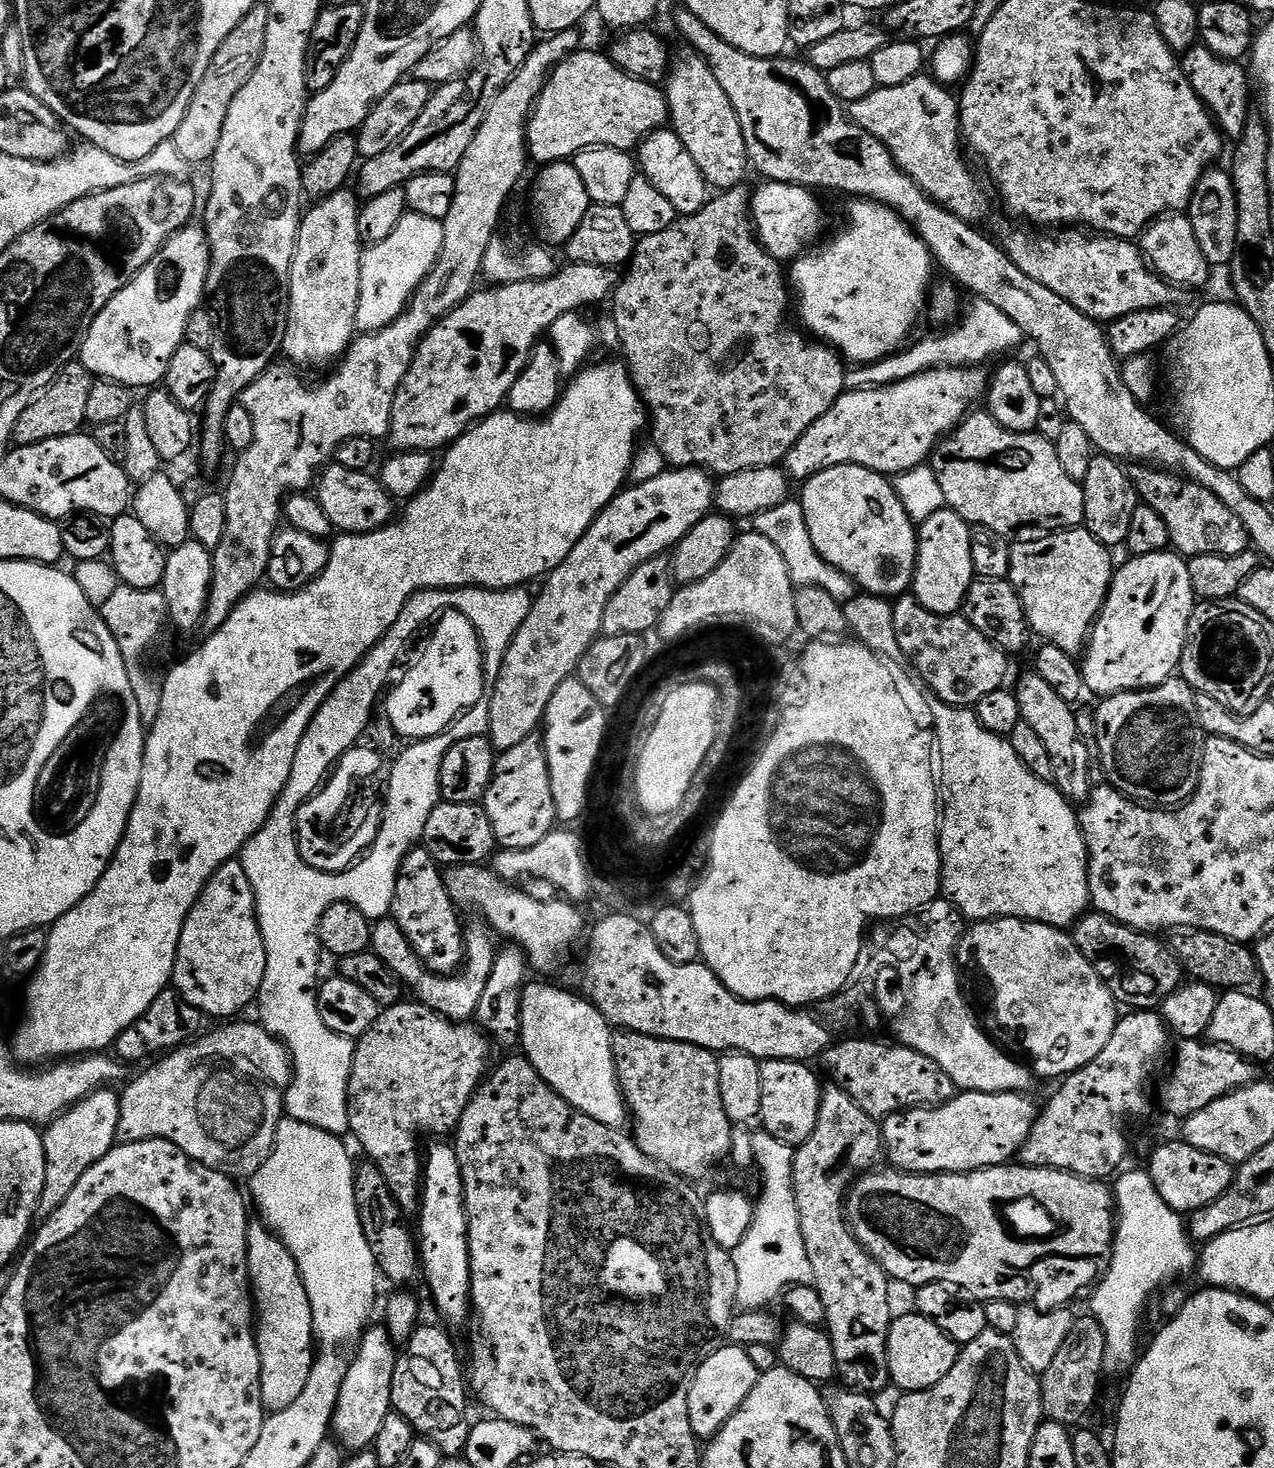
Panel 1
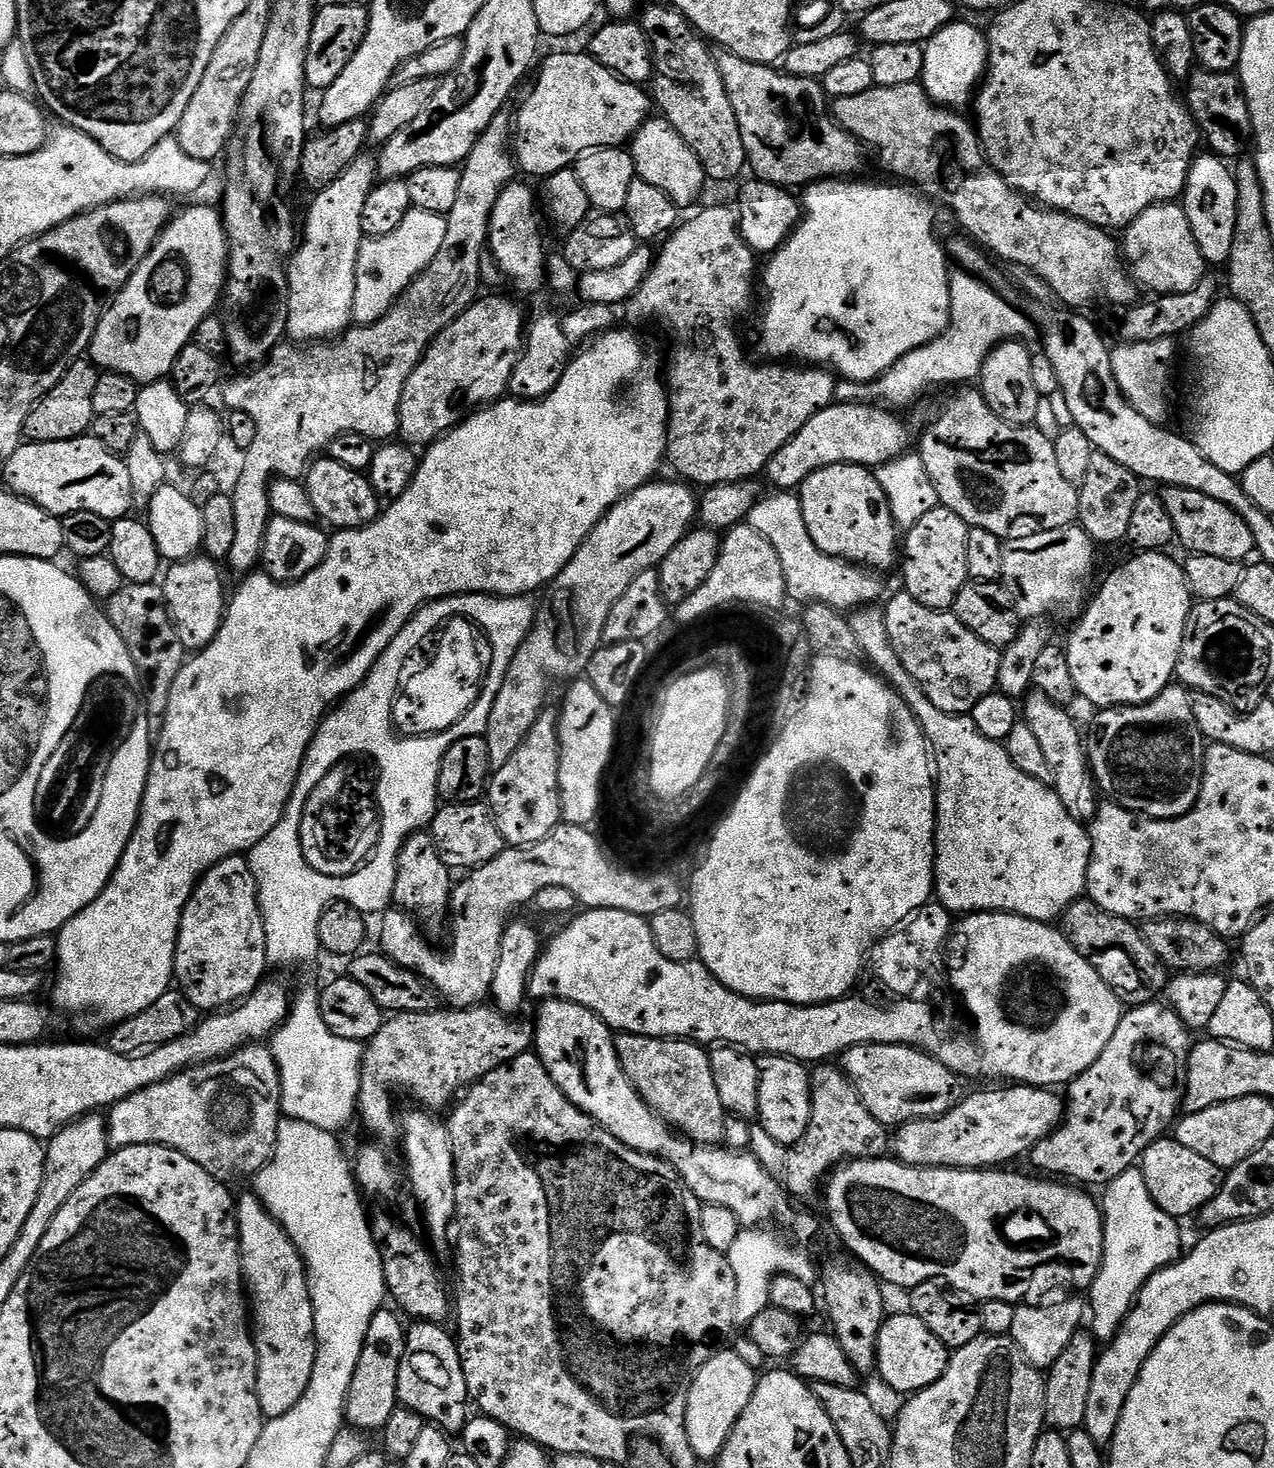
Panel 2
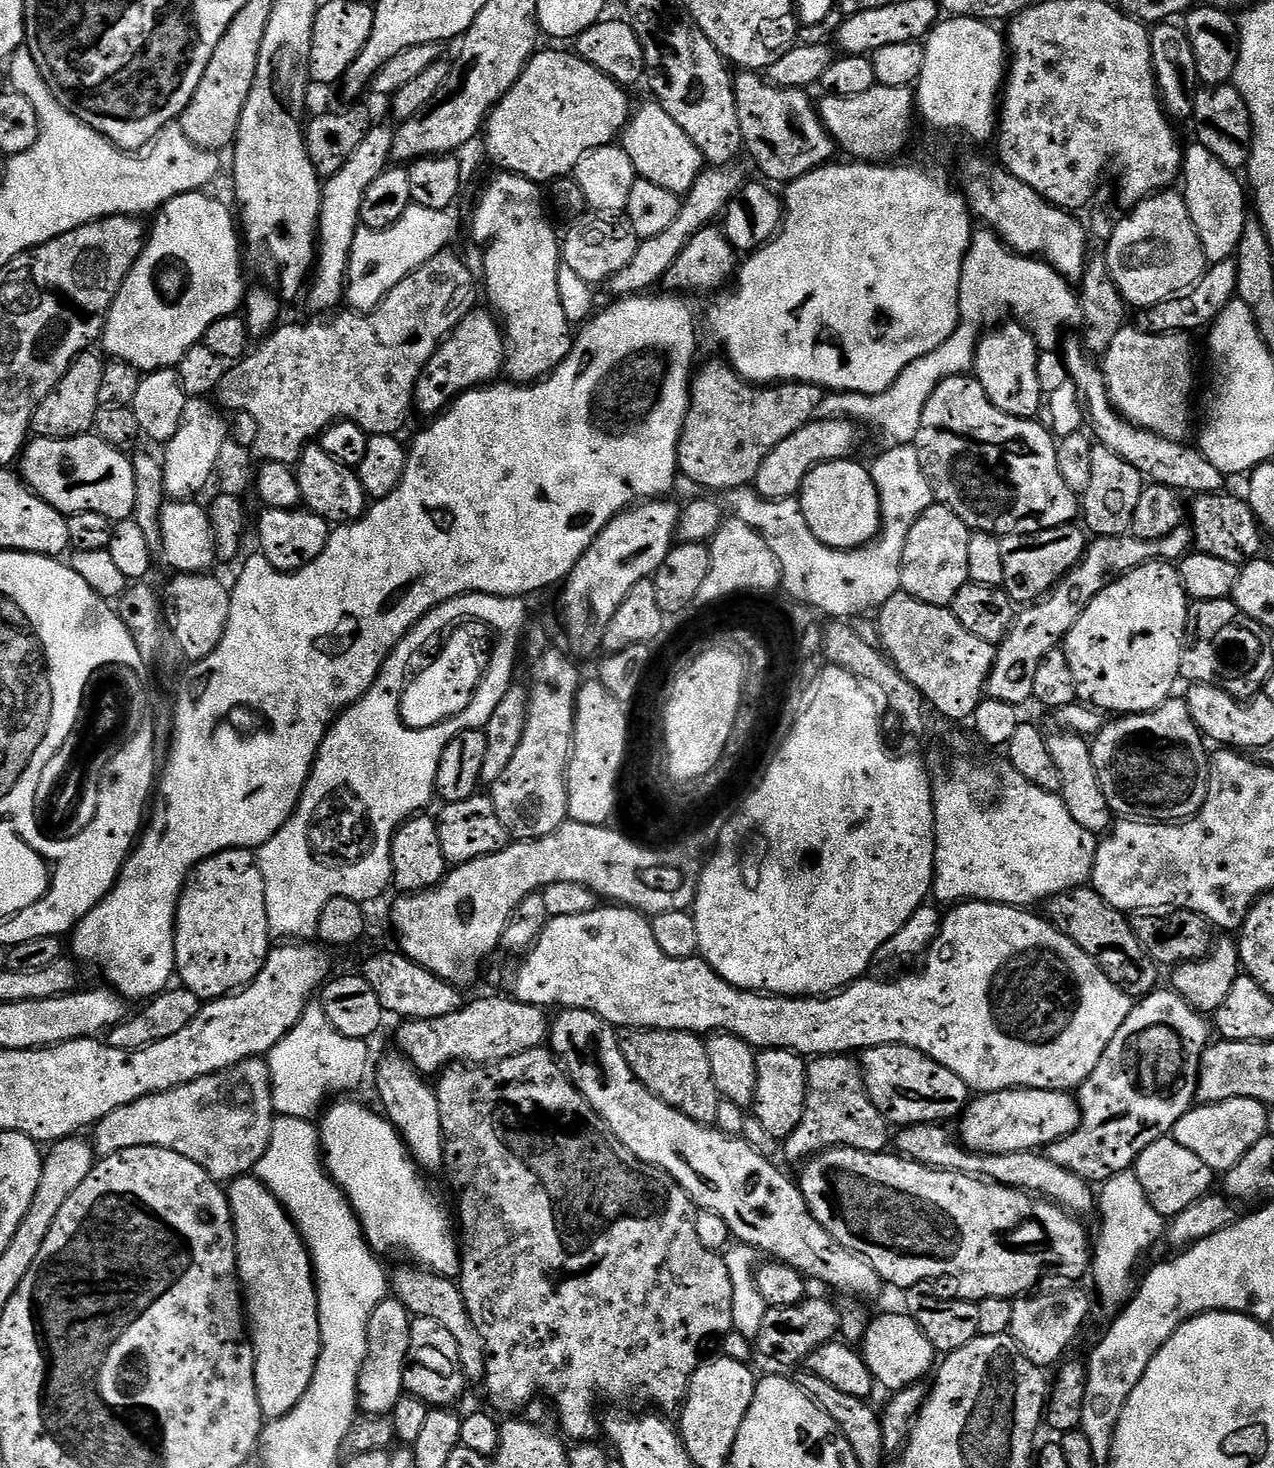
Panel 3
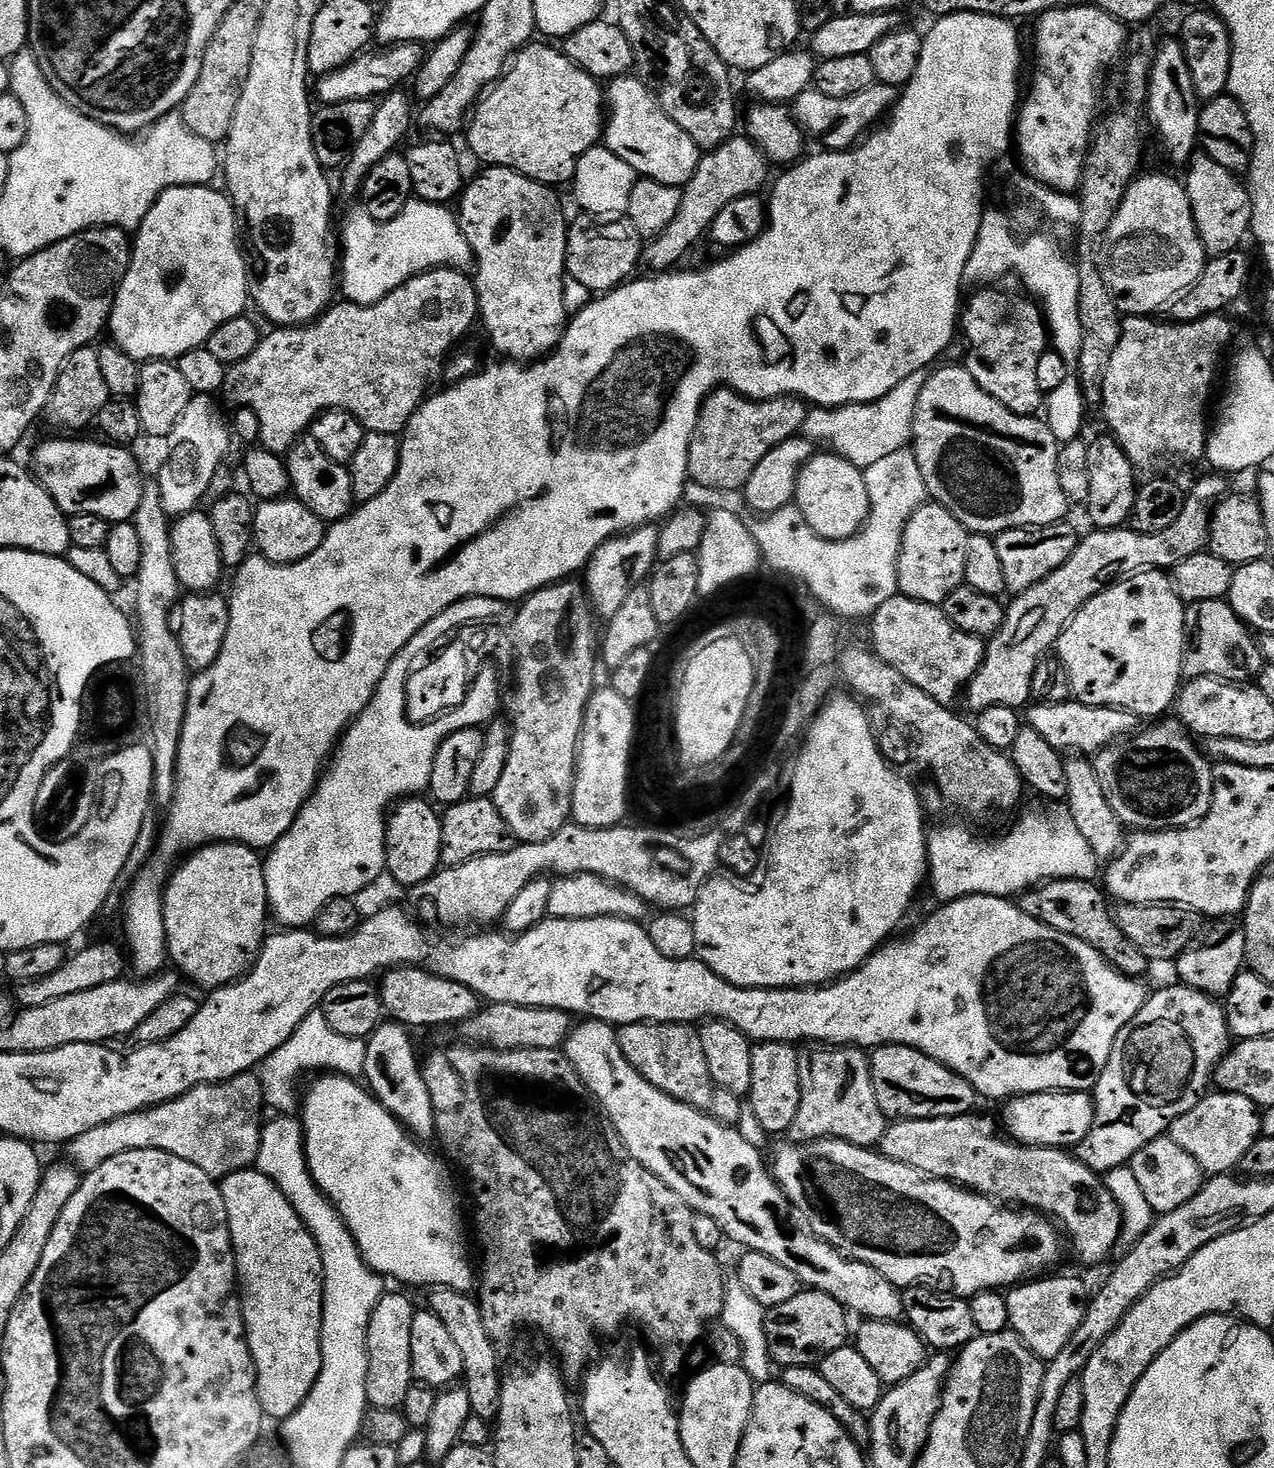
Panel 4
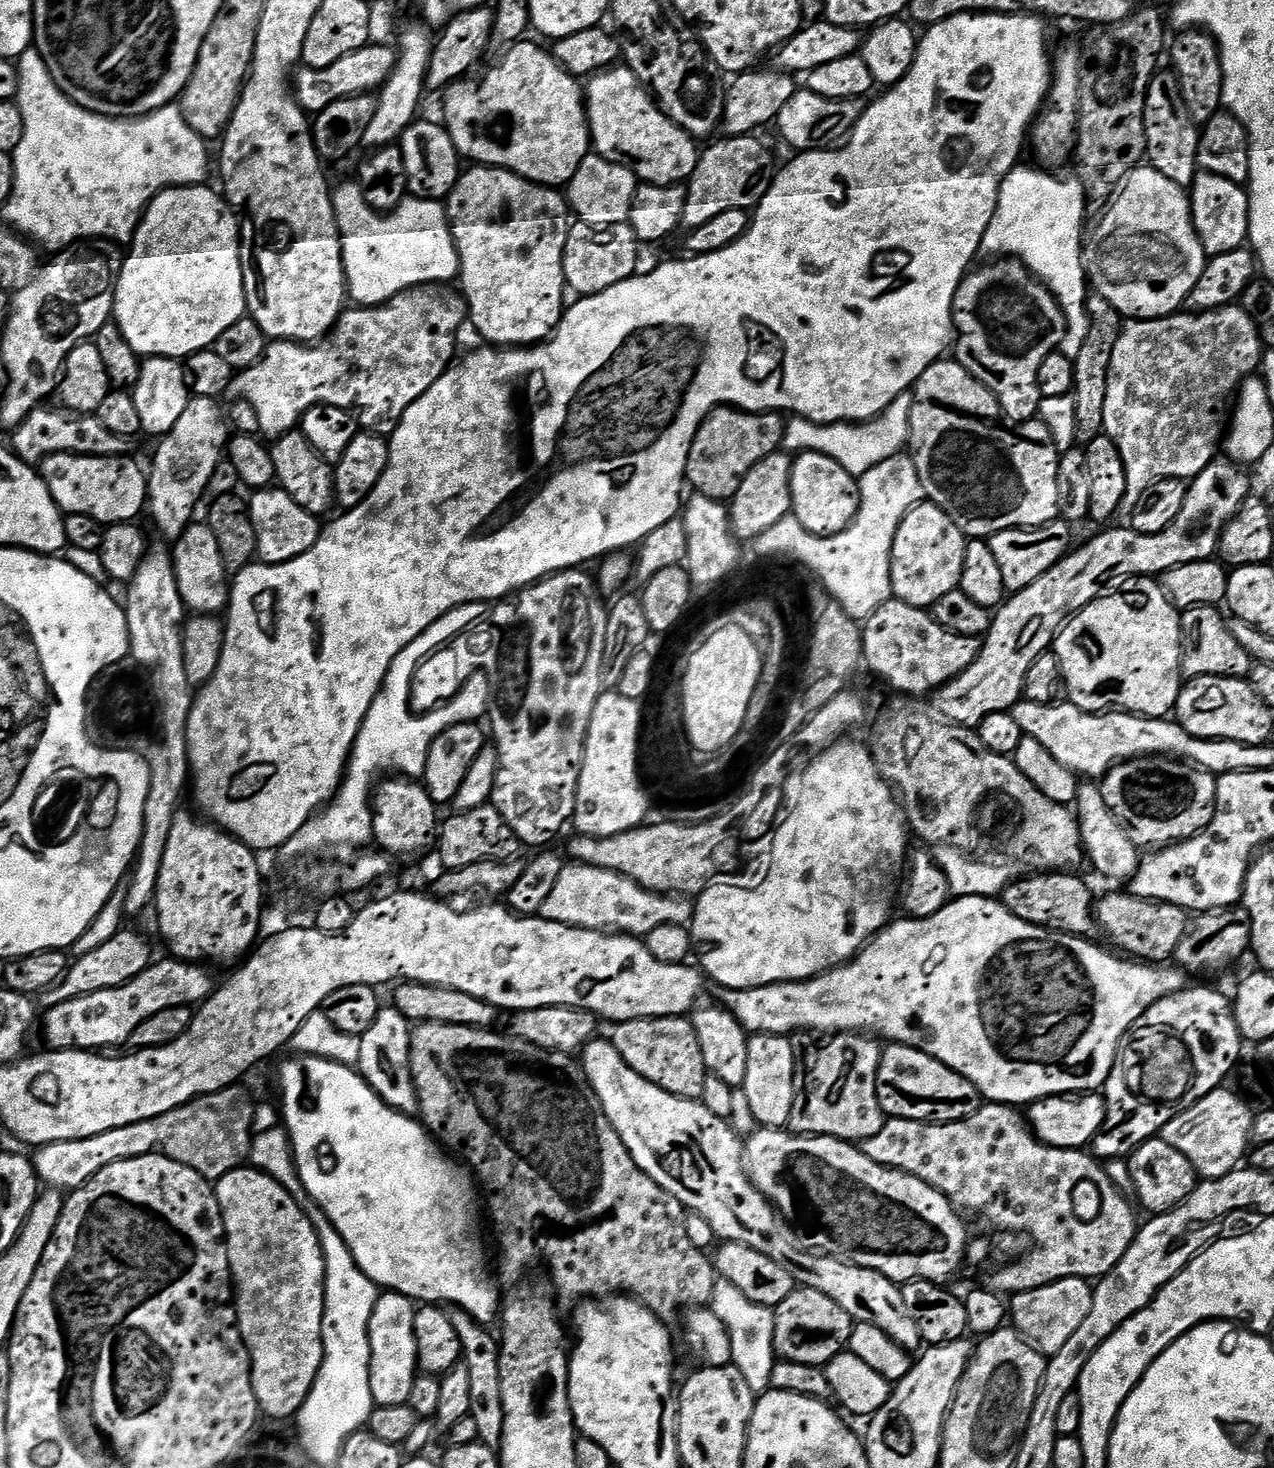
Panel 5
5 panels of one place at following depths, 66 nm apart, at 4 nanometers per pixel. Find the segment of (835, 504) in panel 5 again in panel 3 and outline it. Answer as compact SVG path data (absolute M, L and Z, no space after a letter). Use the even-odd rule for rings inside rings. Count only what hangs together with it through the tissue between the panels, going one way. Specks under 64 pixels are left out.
M855 459L831 460L825 464L818 464L806 474L802 482L798 499L800 513L806 518L806 526L814 534L817 542L828 548L863 548L872 543L880 535L880 499L872 481L872 473L867 467L855 464Z

